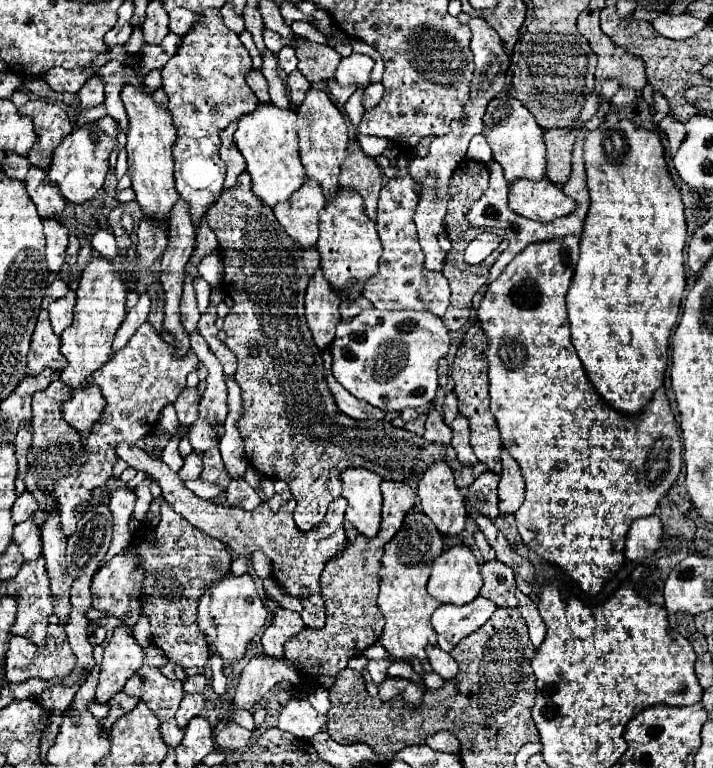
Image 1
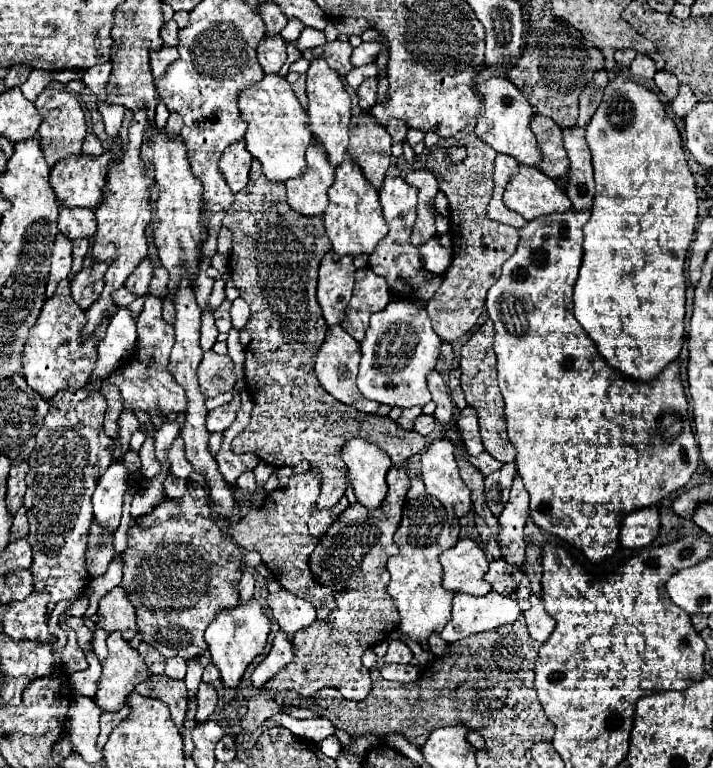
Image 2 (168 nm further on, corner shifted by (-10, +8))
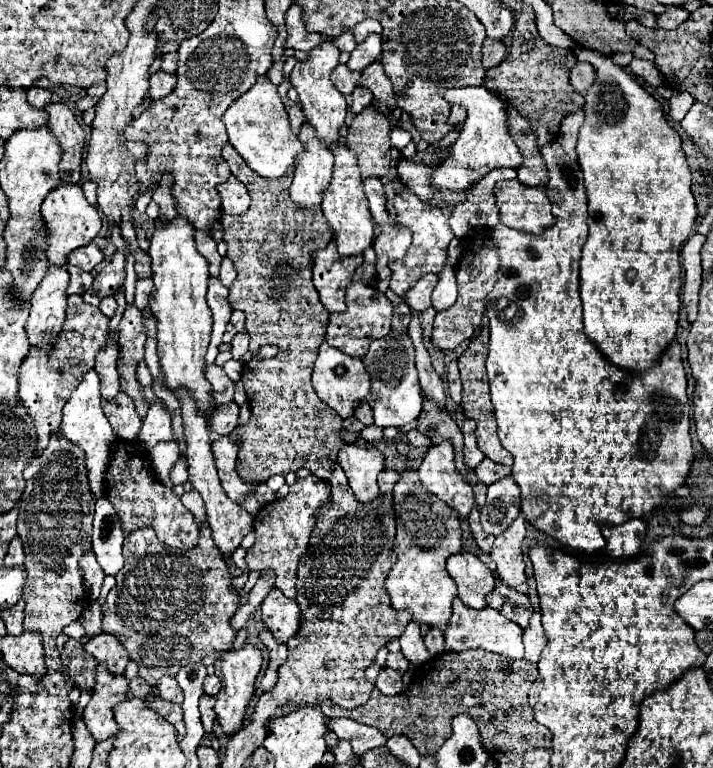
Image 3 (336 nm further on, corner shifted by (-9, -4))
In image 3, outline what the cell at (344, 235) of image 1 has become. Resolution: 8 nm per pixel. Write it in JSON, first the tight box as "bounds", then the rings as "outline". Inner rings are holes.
{"bounds":[321,142,375,256],"outline":[[[335,142],[331,146],[331,152],[335,156],[335,168],[333,168],[333,178],[323,194],[323,202],[321,202],[323,214],[327,222],[331,224],[331,228],[335,230],[339,254],[341,256],[363,254],[363,250],[367,250],[373,242],[375,228],[373,228],[373,218],[367,208],[367,198],[363,194],[363,180],[357,166],[357,156],[353,154],[353,150],[345,146],[345,142]]]}

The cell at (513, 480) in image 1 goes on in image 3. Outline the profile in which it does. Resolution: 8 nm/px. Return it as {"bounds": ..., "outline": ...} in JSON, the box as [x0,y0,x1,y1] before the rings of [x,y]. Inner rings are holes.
{"bounds":[491,516,527,594],"outline":[[[519,516],[501,536],[495,538],[491,548],[491,558],[497,564],[497,578],[517,590],[519,594],[527,594],[527,578],[525,578],[525,562],[521,554],[521,542],[525,538],[525,518]]]}

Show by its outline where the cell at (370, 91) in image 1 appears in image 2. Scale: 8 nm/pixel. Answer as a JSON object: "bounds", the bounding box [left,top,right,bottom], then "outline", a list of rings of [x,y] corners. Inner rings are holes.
{"bounds":[358,78,378,110],"outline":[[[368,78],[358,88],[358,104],[364,110],[370,110],[378,100],[378,78]]]}

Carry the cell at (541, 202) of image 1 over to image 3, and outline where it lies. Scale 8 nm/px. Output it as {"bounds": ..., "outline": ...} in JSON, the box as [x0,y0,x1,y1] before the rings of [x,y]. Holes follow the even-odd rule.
{"bounds":[495,180,557,234],"outline":[[[503,180],[495,186],[495,204],[499,210],[499,222],[527,234],[541,234],[549,226],[557,222],[557,218],[551,214],[551,202],[545,196],[545,190],[539,186],[525,186],[519,180]]]}

